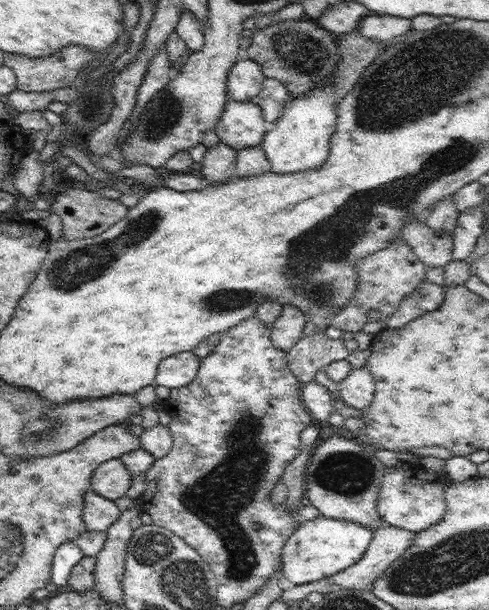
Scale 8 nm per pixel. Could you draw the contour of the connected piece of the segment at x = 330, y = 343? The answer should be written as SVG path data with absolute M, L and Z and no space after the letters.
M315 331L311 336L301 337L300 342L286 352L286 361L301 384L311 382L320 368L325 369L332 362L348 358L350 352L343 341Z

